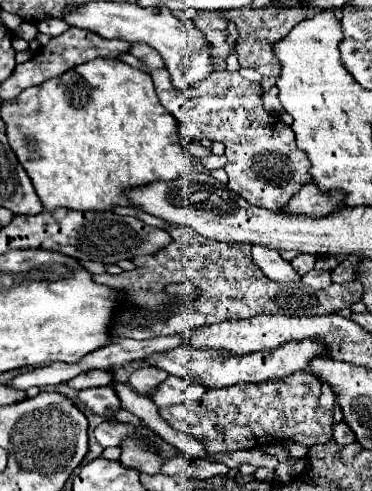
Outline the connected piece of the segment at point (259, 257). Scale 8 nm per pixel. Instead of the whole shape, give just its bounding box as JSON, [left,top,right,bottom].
[252,245,300,283]

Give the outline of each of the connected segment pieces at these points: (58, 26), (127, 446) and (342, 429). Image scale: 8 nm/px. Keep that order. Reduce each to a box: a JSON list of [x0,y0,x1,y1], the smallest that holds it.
[[36,17,68,37],[118,437,162,475],[334,421,356,445]]

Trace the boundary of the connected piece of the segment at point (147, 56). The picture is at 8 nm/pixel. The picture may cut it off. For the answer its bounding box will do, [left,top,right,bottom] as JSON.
[130,43,164,69]

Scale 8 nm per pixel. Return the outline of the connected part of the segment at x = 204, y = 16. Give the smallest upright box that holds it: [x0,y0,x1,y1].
[194,11,238,61]

